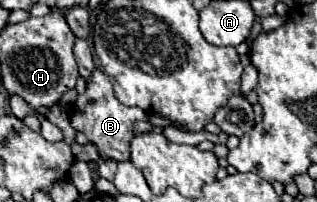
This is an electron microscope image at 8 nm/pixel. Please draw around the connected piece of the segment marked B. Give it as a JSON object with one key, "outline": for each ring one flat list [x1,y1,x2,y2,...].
{"outline":[[94,68,90,82,86,86,86,92,82,96,76,98,74,108,70,112,70,126,76,132,84,132,86,138,98,148,100,158,108,158,108,160,128,160,130,158,130,140,134,134,134,122,140,120,148,120,150,114,144,112,142,108,128,108,124,106,112,92,112,84,108,80,108,76,100,70]]}

